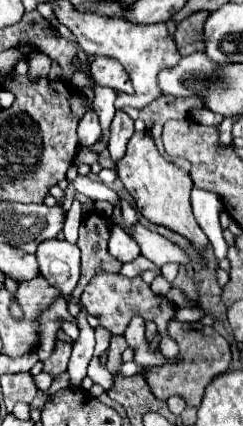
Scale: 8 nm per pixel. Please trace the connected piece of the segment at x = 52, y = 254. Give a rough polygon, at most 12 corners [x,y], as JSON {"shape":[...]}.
{"shape":[[53,238],[35,256],[41,276],[71,302],[79,246]]}

